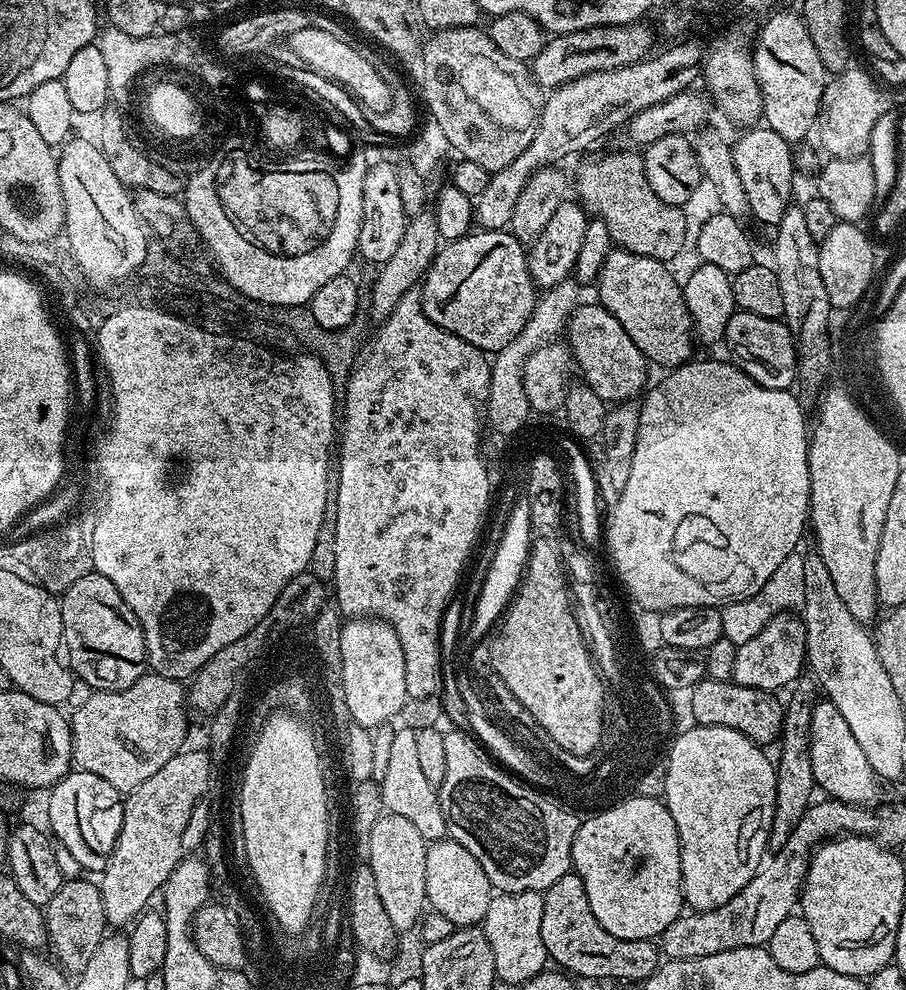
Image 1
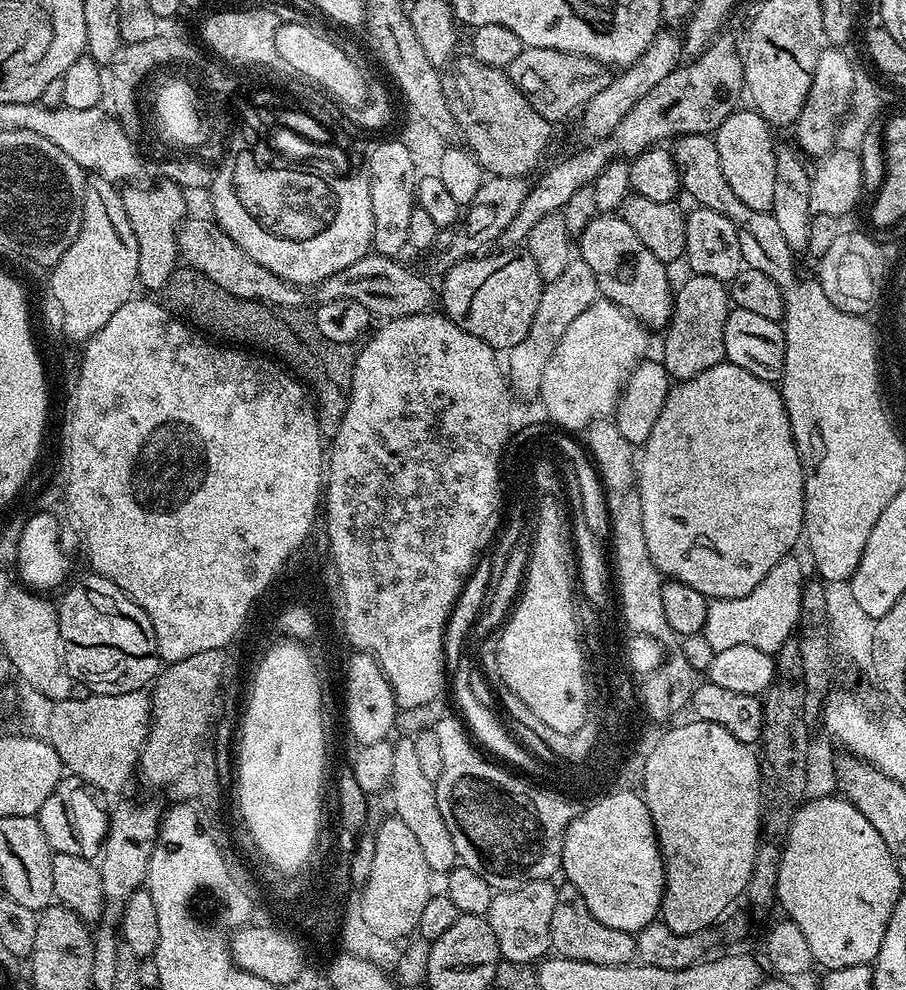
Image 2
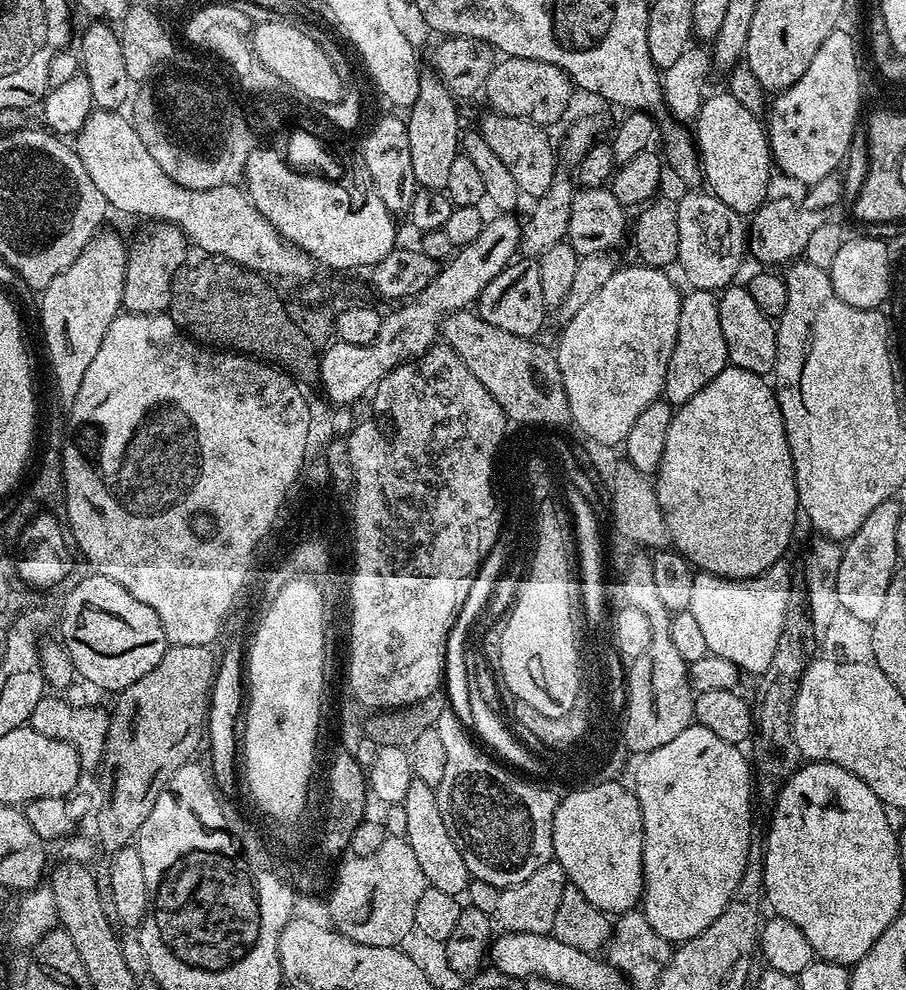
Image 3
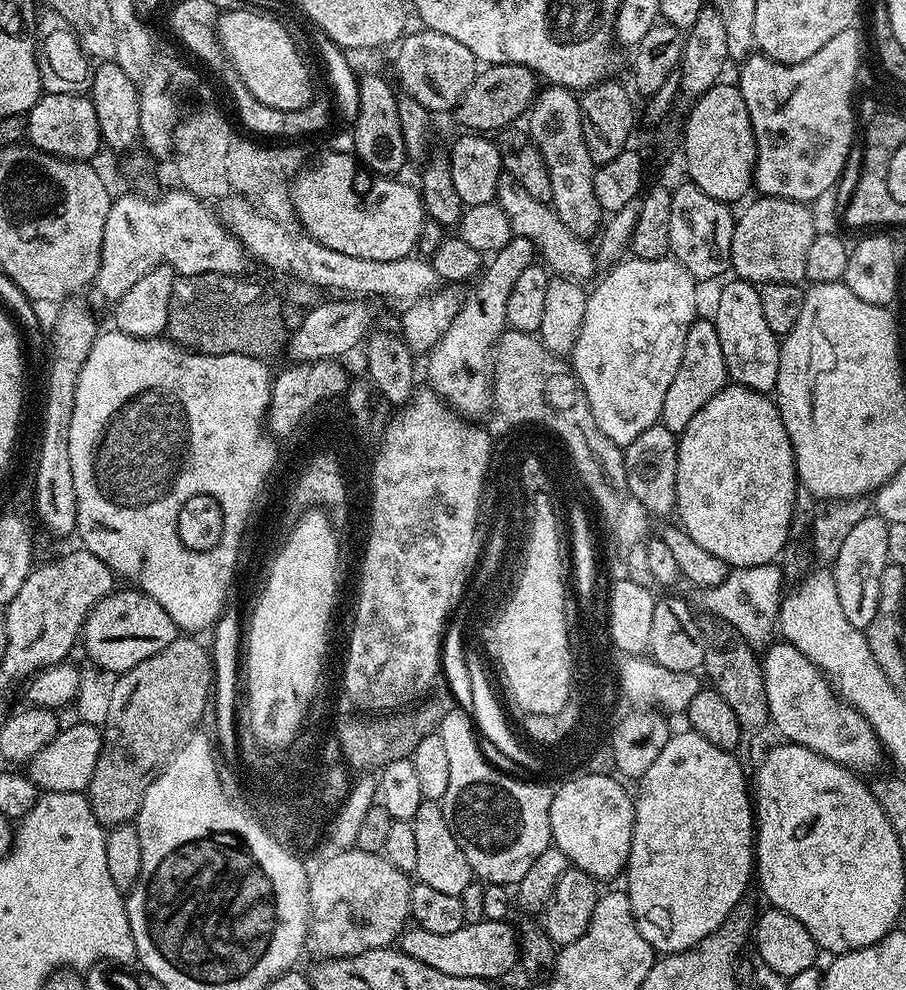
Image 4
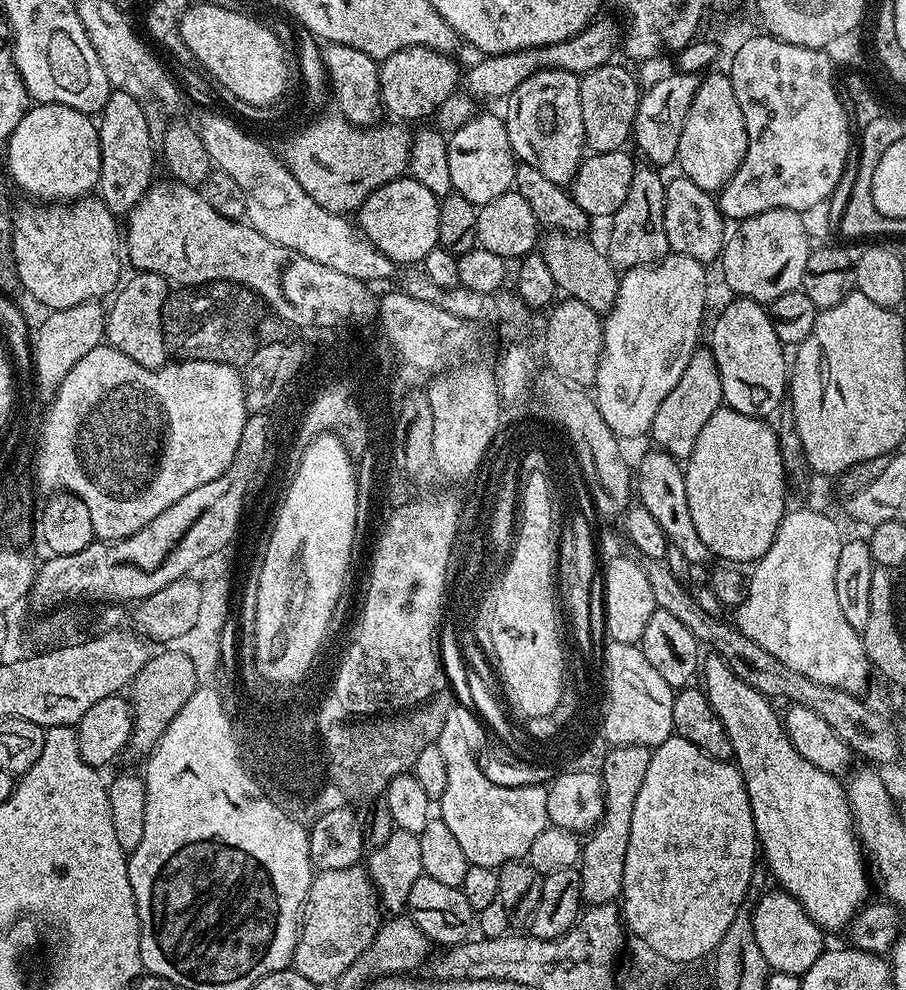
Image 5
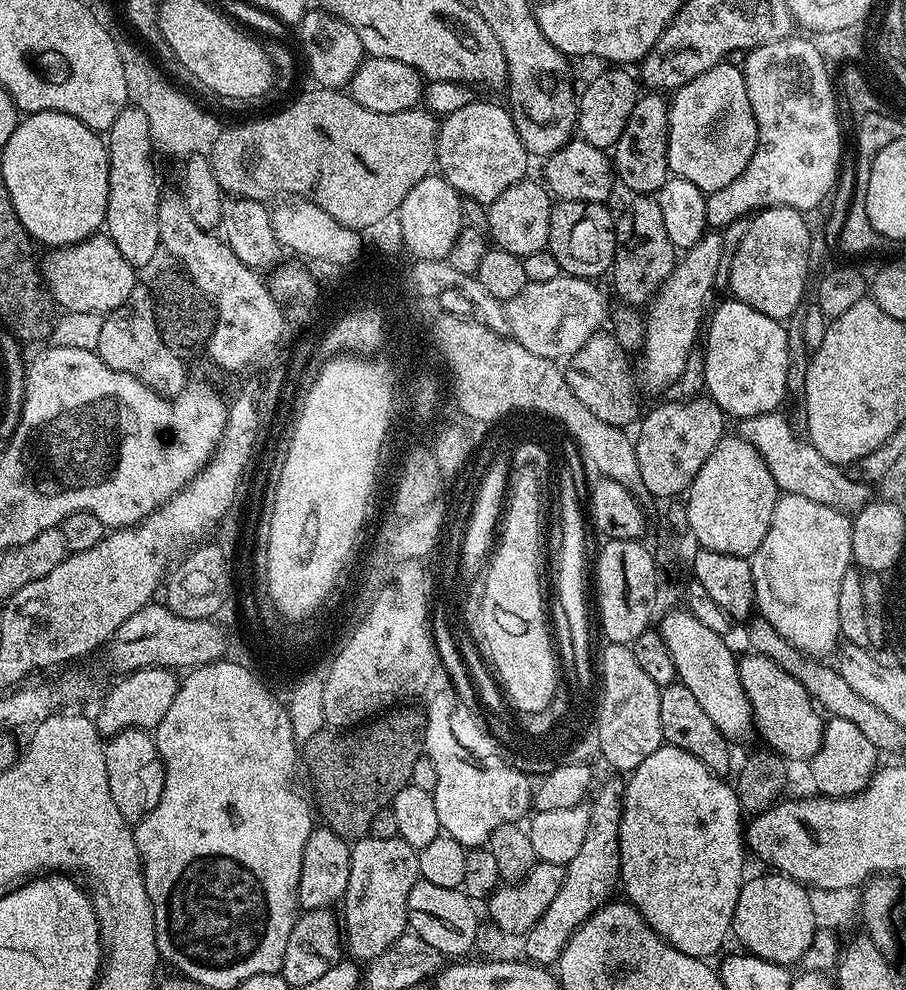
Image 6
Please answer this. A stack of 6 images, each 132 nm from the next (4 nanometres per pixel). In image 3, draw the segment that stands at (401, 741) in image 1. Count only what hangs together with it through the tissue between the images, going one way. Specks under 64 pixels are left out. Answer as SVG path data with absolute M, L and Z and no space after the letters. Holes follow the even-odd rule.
M413 778L403 805L407 815L407 827L403 837L408 840L415 857L418 858L419 865L422 866L427 887L442 890L443 893L455 897L467 893L470 877L466 858L462 858L462 850L454 846L454 838L450 838L450 830L446 830L446 822L442 822L435 788L426 786L426 782Z

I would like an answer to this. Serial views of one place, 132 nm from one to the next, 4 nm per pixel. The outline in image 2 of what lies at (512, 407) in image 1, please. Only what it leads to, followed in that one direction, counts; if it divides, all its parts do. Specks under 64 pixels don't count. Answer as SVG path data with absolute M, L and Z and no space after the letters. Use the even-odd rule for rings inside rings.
M574 258L558 278L549 281L540 295L537 313L530 324L530 331L522 341L507 351L506 365L512 370L516 380L516 388L524 396L532 396L536 392L540 372L546 368L547 362L558 342L566 334L570 326L583 310L588 309L598 298L598 282L594 282L594 274L584 260ZM508 356L508 359L507 359Z

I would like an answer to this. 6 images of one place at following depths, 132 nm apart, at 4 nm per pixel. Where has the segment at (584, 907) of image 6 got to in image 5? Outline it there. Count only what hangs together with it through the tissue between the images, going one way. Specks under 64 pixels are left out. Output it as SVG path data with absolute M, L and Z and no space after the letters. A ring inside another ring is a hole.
M640 744L609 747L606 762L598 773L604 784L604 813L580 849L580 899L585 905L611 903L623 893L630 821L634 818L634 802L638 790L642 790L652 753L653 749L643 748Z

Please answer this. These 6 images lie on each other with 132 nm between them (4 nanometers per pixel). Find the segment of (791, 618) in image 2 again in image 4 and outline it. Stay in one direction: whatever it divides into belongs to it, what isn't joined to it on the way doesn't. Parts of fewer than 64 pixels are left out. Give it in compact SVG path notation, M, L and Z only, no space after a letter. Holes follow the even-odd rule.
M777 563L737 568L727 577L708 589L701 591L702 607L707 613L728 621L741 632L754 648L767 645L773 639L779 621L780 605L784 596L784 577Z

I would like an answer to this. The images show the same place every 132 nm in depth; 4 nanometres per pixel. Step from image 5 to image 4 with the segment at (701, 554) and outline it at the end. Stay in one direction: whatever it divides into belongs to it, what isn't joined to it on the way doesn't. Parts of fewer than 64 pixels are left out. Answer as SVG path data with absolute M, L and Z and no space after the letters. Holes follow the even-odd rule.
M659 423L642 430L634 442L623 449L628 494L641 504L646 513L656 516L672 516L676 511L676 479L678 478L678 436Z

